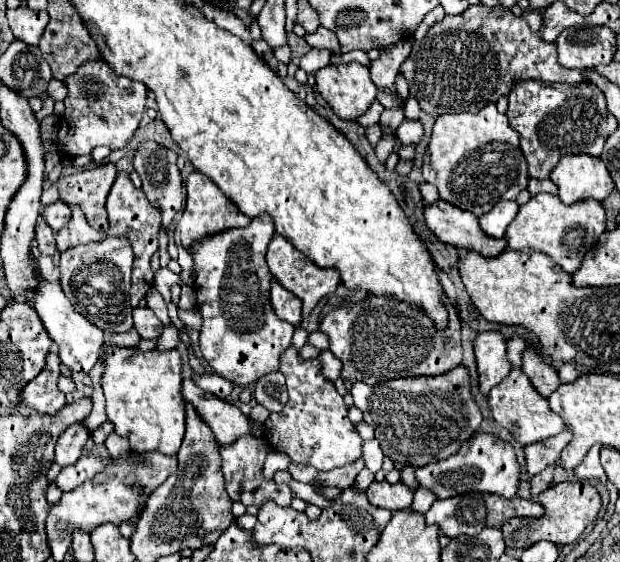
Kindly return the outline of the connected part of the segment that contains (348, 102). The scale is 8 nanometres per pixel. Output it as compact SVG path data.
M359 62L325 66L315 74L315 80L315 92L321 94L343 120L357 120L377 96L377 88L369 78L369 68Z

